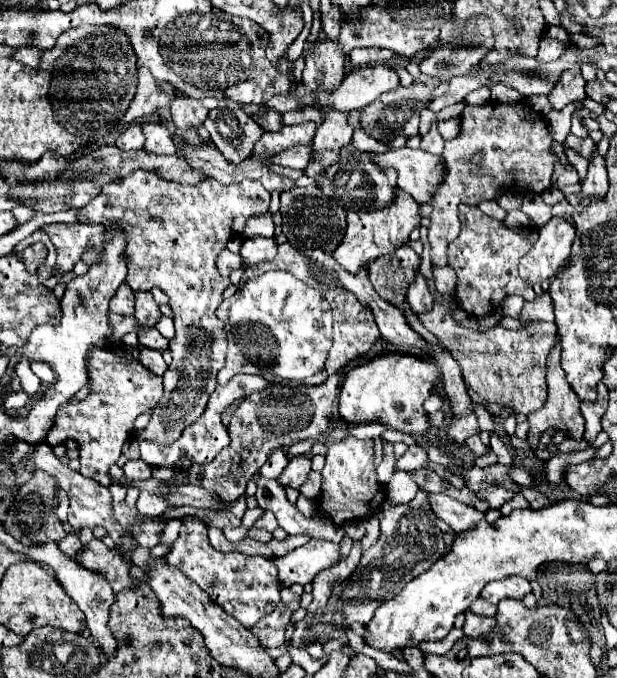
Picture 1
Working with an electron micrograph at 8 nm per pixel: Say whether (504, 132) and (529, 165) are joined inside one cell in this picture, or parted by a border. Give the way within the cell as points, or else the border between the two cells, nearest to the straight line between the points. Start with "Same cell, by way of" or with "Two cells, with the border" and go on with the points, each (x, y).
Same cell, by way of (536, 154)

